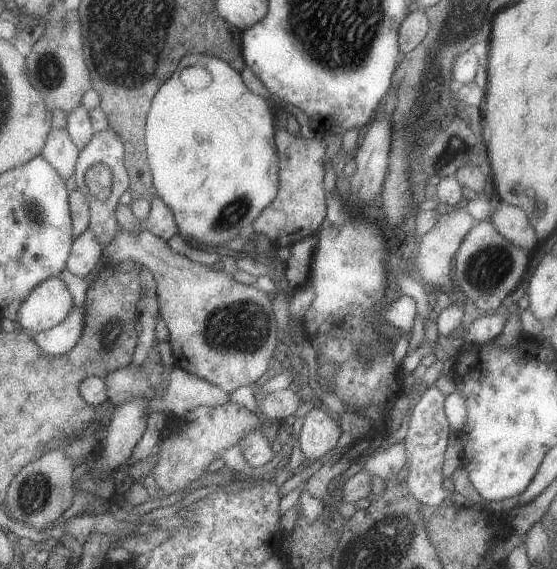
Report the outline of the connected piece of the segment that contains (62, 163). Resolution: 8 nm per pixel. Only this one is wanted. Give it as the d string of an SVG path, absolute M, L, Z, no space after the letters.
M67 128L54 129L43 155L67 181L76 176L82 150Z

